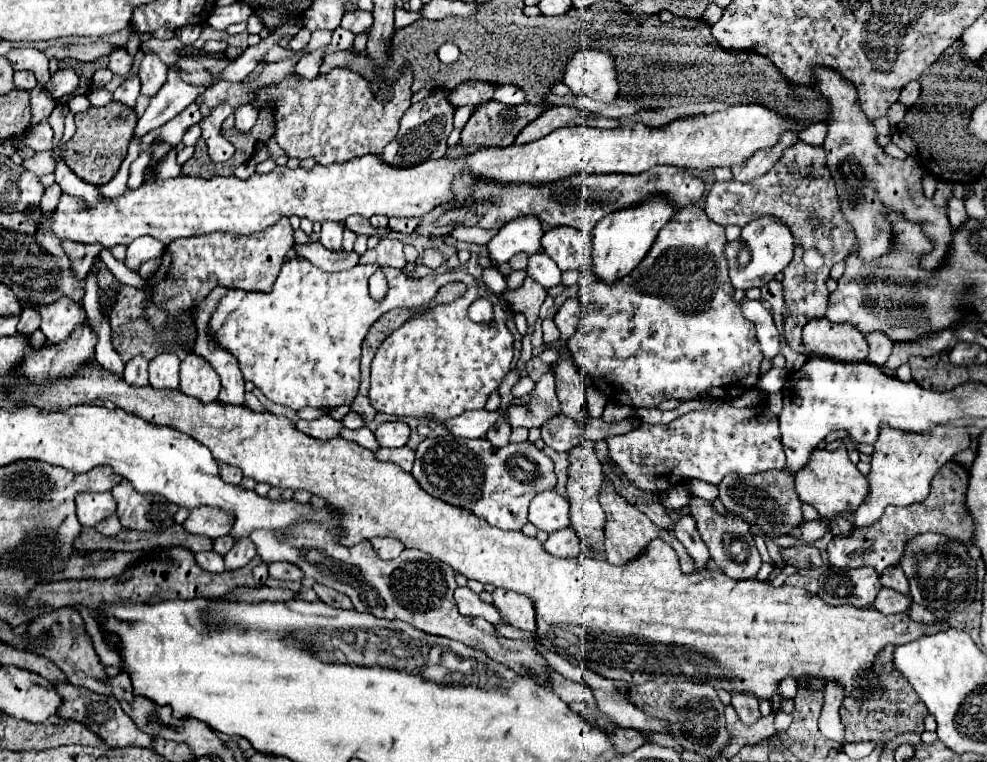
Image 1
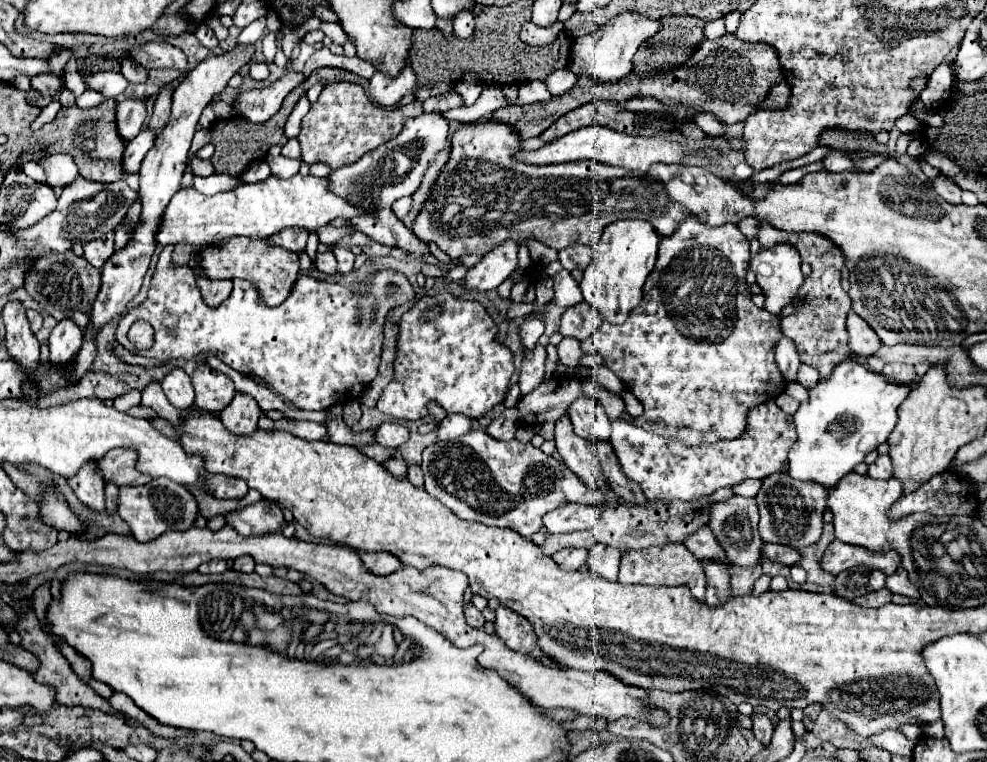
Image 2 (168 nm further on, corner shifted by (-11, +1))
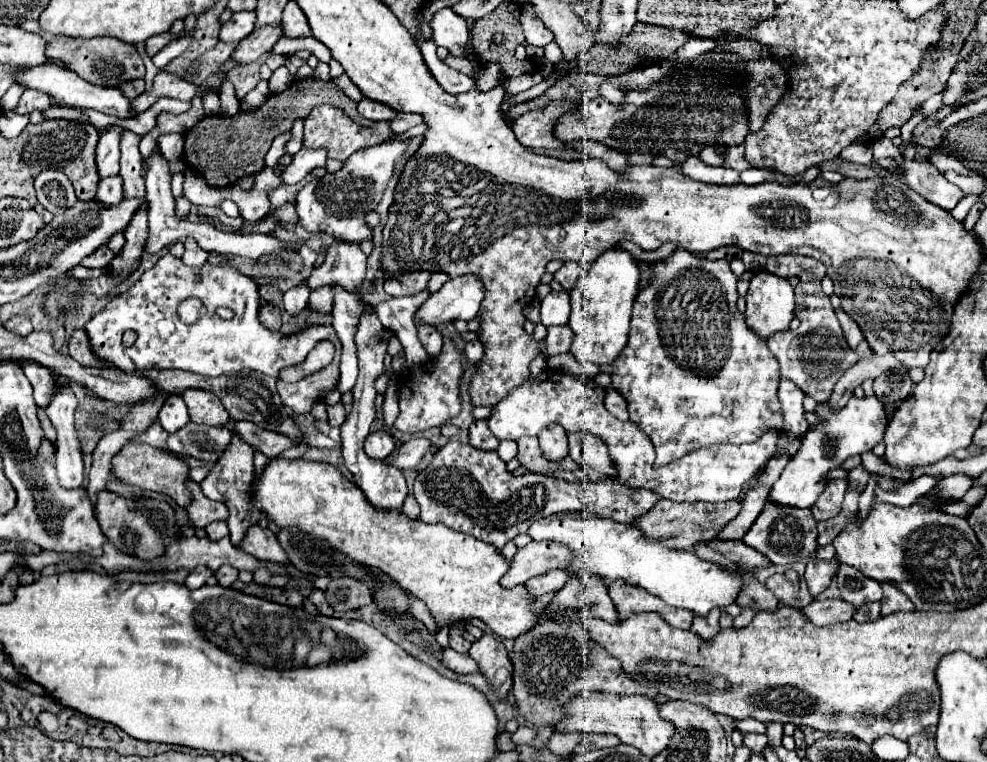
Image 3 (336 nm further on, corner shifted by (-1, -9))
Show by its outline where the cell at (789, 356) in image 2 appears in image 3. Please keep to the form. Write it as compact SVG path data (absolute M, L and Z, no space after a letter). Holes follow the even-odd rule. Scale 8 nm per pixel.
M781 379L779 401L783 405L783 429L797 437L801 437L805 429L809 429L809 423L805 419L805 409L803 409L803 397L805 397L803 391L797 389L793 381Z

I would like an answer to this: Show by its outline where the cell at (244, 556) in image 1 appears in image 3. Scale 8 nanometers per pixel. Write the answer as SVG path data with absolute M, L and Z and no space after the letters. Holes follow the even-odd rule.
M225 565L225 567L221 567L221 569L215 571L215 577L217 577L219 585L223 585L223 587L231 587L231 583L237 581L237 573L239 573L237 569Z

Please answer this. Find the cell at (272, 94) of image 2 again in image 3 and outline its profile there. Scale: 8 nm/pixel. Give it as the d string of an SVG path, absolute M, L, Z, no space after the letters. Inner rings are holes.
M279 67L277 71L273 71L273 77L271 77L271 83L269 83L269 91L271 93L281 93L289 87L289 83L293 81L291 73L287 67Z

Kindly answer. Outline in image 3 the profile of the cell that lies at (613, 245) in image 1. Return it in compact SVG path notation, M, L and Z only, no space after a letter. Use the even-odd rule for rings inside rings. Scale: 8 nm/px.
M611 247L591 263L587 273L571 291L571 353L577 361L611 365L621 355L621 349L625 349L627 345L633 297L637 297L637 283L639 267L635 257L627 251Z

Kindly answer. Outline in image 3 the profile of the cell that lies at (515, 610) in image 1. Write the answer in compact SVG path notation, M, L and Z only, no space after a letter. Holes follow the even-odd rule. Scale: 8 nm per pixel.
M483 635L469 649L469 657L479 665L479 673L491 683L493 693L499 699L507 699L511 689L513 665L509 665L509 653L501 639L493 635Z

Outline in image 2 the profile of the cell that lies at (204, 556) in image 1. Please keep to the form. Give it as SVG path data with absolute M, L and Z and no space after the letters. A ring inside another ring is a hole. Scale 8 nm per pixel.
M213 559L213 561L207 561L207 563L199 565L197 571L199 571L199 573L225 573L225 571L227 571L227 561L223 561L223 559Z

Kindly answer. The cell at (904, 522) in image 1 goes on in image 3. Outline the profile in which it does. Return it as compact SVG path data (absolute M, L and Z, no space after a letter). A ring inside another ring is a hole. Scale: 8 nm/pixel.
M811 559L811 561L807 563L805 581L807 581L809 593L811 593L813 599L827 589L827 585L831 583L831 577L837 573L837 567L839 567L839 561L837 561L837 559L831 559L831 561Z

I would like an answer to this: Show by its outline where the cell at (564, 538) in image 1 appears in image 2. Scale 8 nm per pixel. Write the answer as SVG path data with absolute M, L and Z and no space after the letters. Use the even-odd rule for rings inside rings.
M565 547L563 551L555 553L553 559L563 567L563 569L583 569L587 563L587 549L585 547Z

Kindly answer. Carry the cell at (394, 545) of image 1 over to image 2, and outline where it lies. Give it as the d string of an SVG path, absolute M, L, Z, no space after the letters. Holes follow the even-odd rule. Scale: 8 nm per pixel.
M375 551L375 553L365 553L363 555L363 563L369 567L369 571L373 573L393 573L397 571L403 563L399 559L395 559L395 555L387 553L387 551Z

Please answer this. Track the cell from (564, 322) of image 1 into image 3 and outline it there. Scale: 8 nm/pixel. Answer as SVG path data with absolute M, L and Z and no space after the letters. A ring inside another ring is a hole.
M569 325L563 327L549 327L547 329L547 337L545 337L545 347L547 347L547 355L561 355L567 353L573 341L573 331L569 329Z

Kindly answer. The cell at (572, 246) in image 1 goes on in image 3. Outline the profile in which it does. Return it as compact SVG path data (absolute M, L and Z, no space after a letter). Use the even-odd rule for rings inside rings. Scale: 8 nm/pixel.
M569 261L555 273L555 281L559 281L563 285L563 289L569 291L569 289L573 289L573 285L577 283L577 277L581 277L581 273L585 273L585 265Z

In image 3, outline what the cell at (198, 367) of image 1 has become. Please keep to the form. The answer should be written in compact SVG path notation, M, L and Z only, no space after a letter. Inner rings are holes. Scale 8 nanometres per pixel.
M185 389L183 401L189 407L189 417L193 423L205 423L205 425L229 423L229 413L221 405L221 399L211 391Z

